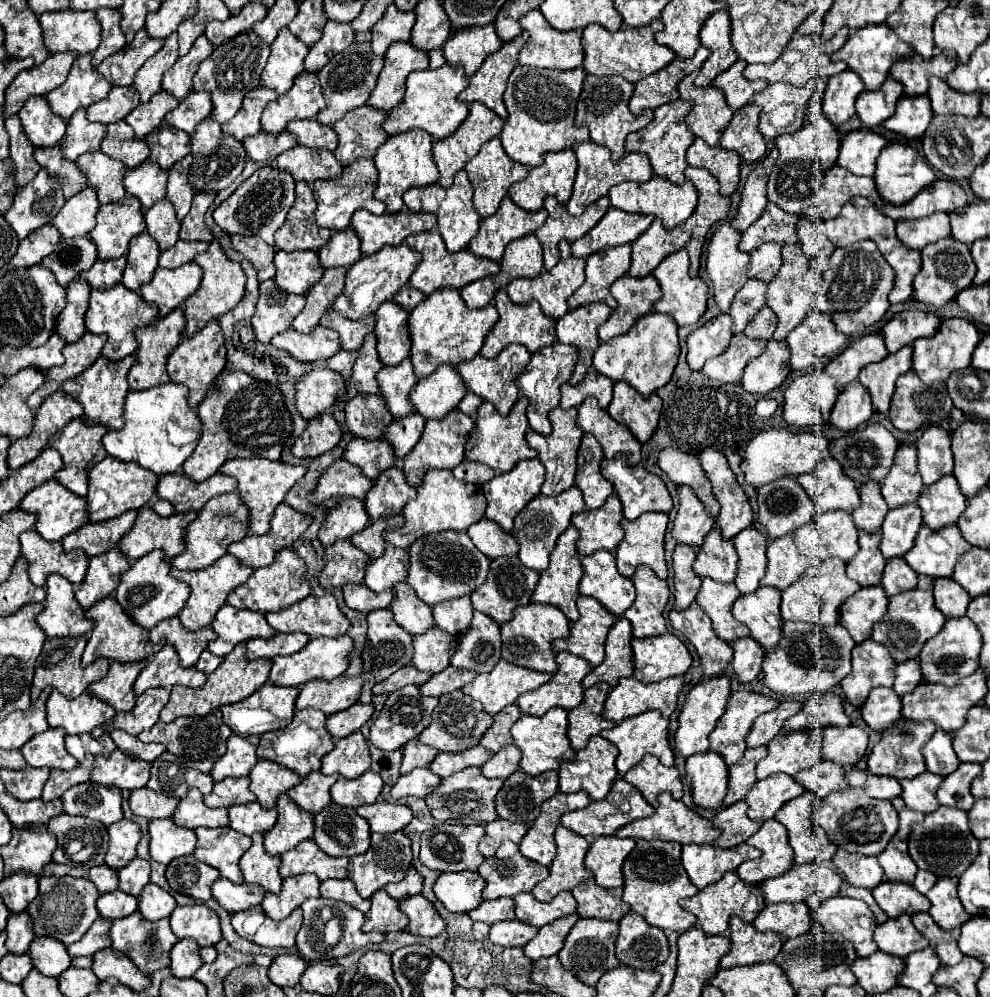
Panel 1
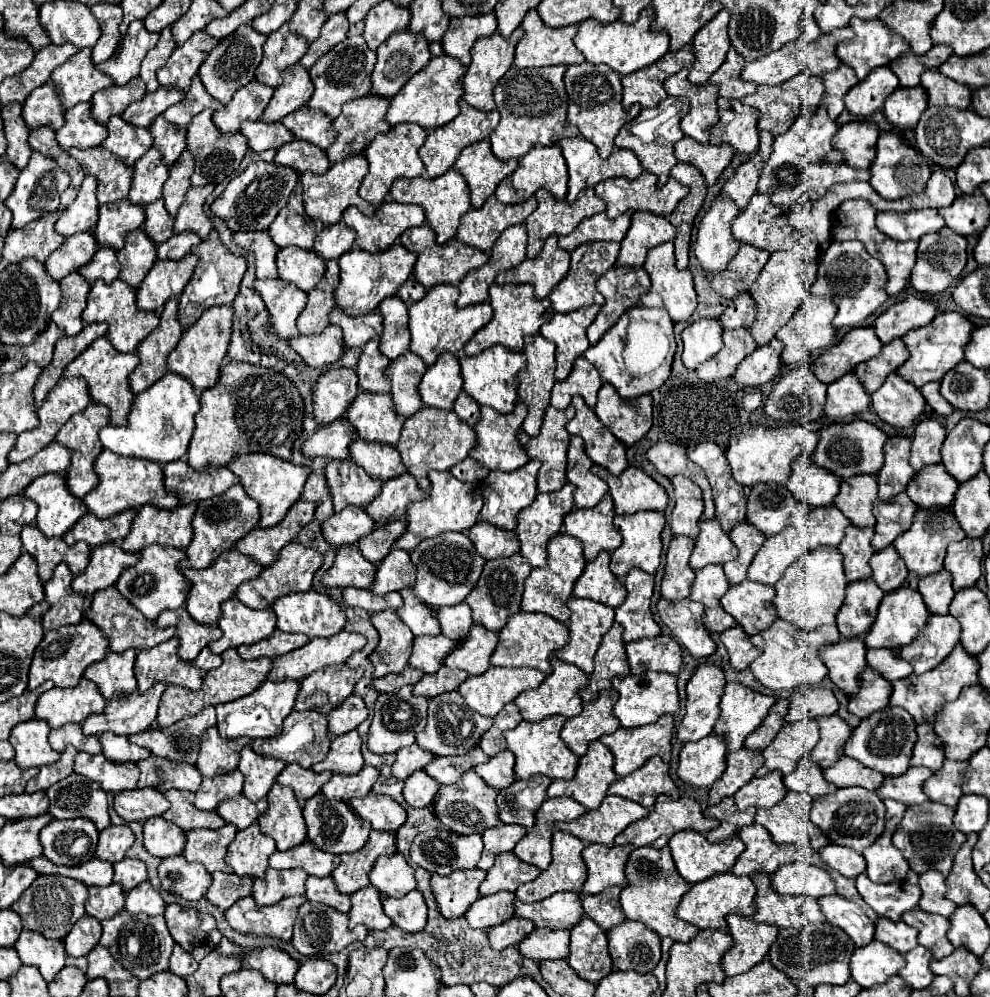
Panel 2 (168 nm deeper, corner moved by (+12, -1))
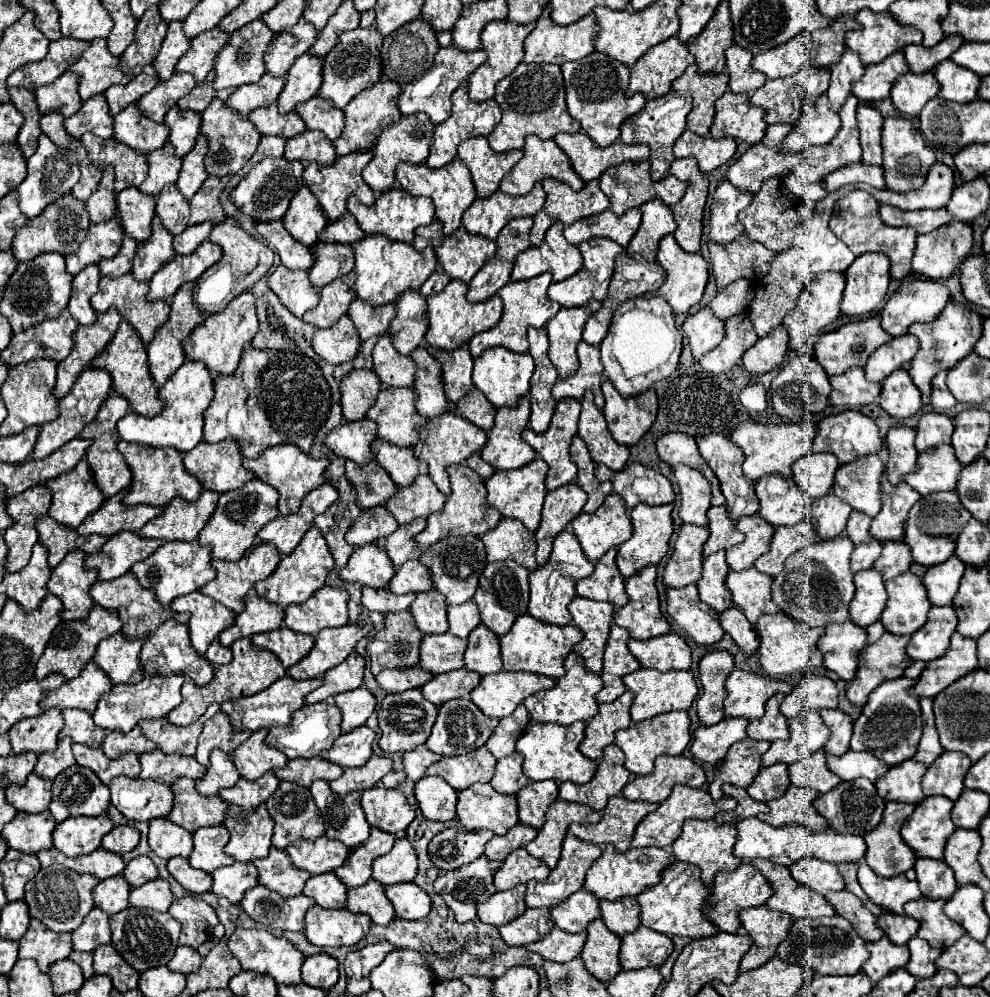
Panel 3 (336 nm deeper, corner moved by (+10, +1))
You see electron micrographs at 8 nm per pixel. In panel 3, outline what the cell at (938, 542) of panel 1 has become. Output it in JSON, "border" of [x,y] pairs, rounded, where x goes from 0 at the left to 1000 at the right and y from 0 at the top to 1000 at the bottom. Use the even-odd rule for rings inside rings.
{"border":[[[943,493],[939,497],[929,499],[917,514],[917,526],[913,538],[913,544],[921,552],[923,564],[939,570],[958,562],[964,556],[966,538],[970,536],[972,528],[978,526],[980,520],[982,516],[970,506],[966,493]]]}

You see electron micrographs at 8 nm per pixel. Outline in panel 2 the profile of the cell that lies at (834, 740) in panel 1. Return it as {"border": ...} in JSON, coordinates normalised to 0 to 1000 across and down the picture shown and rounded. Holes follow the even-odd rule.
{"border":[[[844,716],[826,720],[826,728],[828,728],[828,744],[820,752],[818,760],[822,764],[826,764],[826,768],[830,768],[830,772],[834,772],[853,758],[853,748],[857,744],[861,732]]]}

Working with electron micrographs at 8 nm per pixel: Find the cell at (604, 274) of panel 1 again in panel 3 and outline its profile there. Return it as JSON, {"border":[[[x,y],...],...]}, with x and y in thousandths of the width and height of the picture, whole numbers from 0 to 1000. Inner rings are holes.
{"border":[[[598,239],[598,241],[588,243],[584,249],[586,249],[588,259],[590,259],[588,271],[582,273],[580,277],[568,281],[568,283],[558,283],[554,289],[554,297],[572,309],[586,307],[586,305],[592,305],[596,301],[610,301],[618,273],[620,273],[620,259],[630,251],[626,245],[622,245],[620,241],[614,241],[614,239]]]}

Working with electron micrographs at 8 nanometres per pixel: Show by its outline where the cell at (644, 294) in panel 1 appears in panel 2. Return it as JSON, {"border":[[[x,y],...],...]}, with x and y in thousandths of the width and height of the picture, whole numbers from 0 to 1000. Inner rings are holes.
{"border":[[[620,267],[602,283],[604,293],[610,297],[612,305],[606,309],[602,321],[596,325],[594,341],[602,345],[612,331],[616,331],[628,313],[646,305],[646,297],[657,289],[657,277],[651,269],[628,269]]]}

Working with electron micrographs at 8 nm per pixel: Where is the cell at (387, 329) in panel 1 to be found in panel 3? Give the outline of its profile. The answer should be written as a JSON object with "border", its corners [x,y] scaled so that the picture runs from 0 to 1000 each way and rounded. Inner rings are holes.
{"border":[[[408,293],[400,301],[400,319],[394,323],[394,339],[406,355],[414,355],[428,343],[432,317],[428,317],[430,299],[424,293]]]}

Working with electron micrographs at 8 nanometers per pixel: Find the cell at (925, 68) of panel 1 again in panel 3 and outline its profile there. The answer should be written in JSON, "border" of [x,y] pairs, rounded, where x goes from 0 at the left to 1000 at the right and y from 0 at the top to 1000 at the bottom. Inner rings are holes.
{"border":[[[956,36],[949,44],[941,48],[919,44],[917,48],[913,48],[913,56],[921,72],[939,72],[941,68],[945,68],[945,64],[960,58],[962,52],[966,52],[972,46],[972,42],[974,40],[970,40],[970,36]]]}

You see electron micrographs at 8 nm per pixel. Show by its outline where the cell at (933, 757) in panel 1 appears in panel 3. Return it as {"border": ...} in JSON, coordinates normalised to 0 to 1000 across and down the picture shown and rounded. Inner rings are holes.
{"border":[[[931,700],[929,702],[929,708],[931,708],[931,724],[933,724],[933,730],[931,730],[931,740],[929,740],[929,746],[927,746],[927,754],[923,756],[923,762],[939,768],[954,754],[954,750],[949,748],[947,734],[943,730],[941,700]]]}

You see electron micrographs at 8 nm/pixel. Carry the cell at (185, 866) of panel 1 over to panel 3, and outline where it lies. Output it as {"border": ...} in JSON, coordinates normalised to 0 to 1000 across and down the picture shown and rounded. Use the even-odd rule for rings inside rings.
{"border":[[[172,861],[170,875],[194,897],[210,895],[214,889],[214,879],[206,873],[198,873],[190,867],[188,861]]]}

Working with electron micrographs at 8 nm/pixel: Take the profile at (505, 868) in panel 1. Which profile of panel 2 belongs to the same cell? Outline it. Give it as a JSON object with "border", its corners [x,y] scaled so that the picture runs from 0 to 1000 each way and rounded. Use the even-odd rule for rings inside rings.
{"border":[[[519,855],[503,857],[499,869],[491,875],[489,885],[485,887],[485,899],[495,899],[505,893],[521,895],[523,889],[537,885],[545,879],[545,871],[527,865],[519,859]]]}

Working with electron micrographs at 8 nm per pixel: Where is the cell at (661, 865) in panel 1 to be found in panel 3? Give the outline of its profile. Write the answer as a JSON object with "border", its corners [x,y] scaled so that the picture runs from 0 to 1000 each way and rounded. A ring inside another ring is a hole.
{"border":[[[681,865],[669,877],[667,887],[655,891],[644,899],[644,907],[648,911],[646,925],[648,929],[673,939],[695,939],[699,943],[719,939],[725,935],[725,931],[711,917],[715,901],[717,901],[717,893],[711,889],[707,881],[707,871],[701,871],[699,867],[691,867],[691,865]]]}

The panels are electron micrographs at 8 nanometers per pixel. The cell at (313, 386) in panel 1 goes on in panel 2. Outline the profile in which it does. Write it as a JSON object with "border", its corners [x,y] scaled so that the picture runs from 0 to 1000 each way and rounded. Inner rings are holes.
{"border":[[[333,369],[315,387],[317,421],[333,425],[347,417],[352,405],[362,395],[362,377],[356,369]]]}

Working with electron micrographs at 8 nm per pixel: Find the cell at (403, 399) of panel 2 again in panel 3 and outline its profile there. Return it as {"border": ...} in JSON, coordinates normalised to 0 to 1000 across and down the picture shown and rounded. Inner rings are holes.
{"border":[[[420,349],[414,355],[420,363],[420,385],[418,391],[422,395],[420,409],[426,417],[436,419],[444,417],[444,413],[455,411],[457,403],[448,397],[448,385],[444,379],[444,363],[440,363],[430,349]]]}

